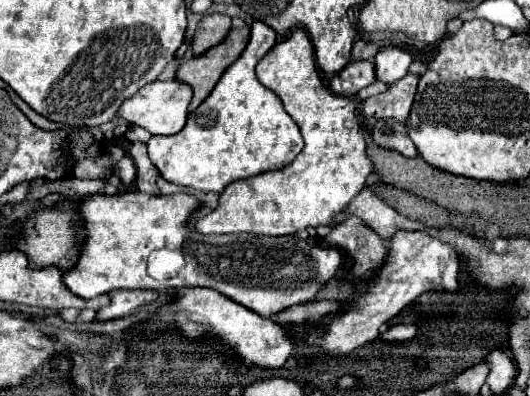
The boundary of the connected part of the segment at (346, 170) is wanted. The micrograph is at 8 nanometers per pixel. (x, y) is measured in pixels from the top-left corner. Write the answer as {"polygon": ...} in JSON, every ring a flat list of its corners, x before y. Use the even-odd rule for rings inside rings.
{"polygon":[[303,29,291,31,291,35,285,41,269,49,269,53,257,63,257,77,267,89,271,89,283,101,285,111,293,117,293,121,301,129,305,147,297,155,297,159,283,169,265,171,257,177,249,177,249,179,231,183,221,193,219,205,211,213,197,219,195,229,203,235,253,233,253,235,283,237,283,235,295,235,309,227,333,225,335,217,345,211,347,203,351,203,365,189,367,177,373,173,373,163,369,163,369,157,365,155,365,139,363,139,359,119,357,119,359,101,355,97,333,95,323,85,323,79,313,59,313,45,309,43,309,37]]}

